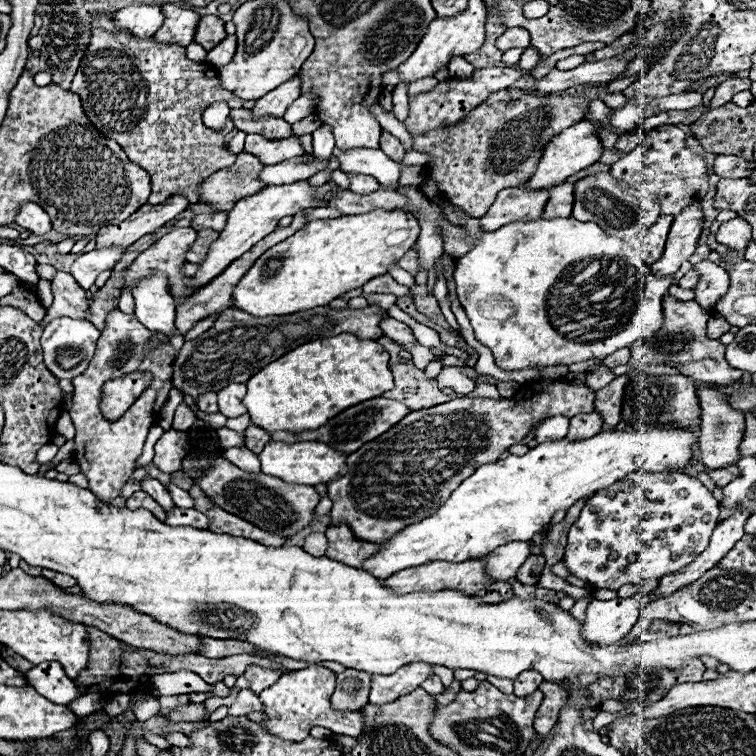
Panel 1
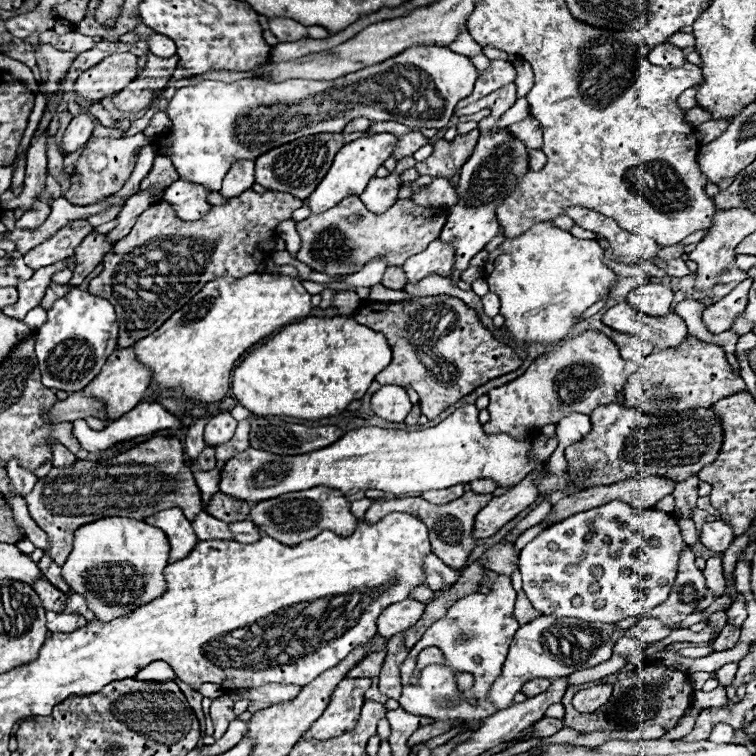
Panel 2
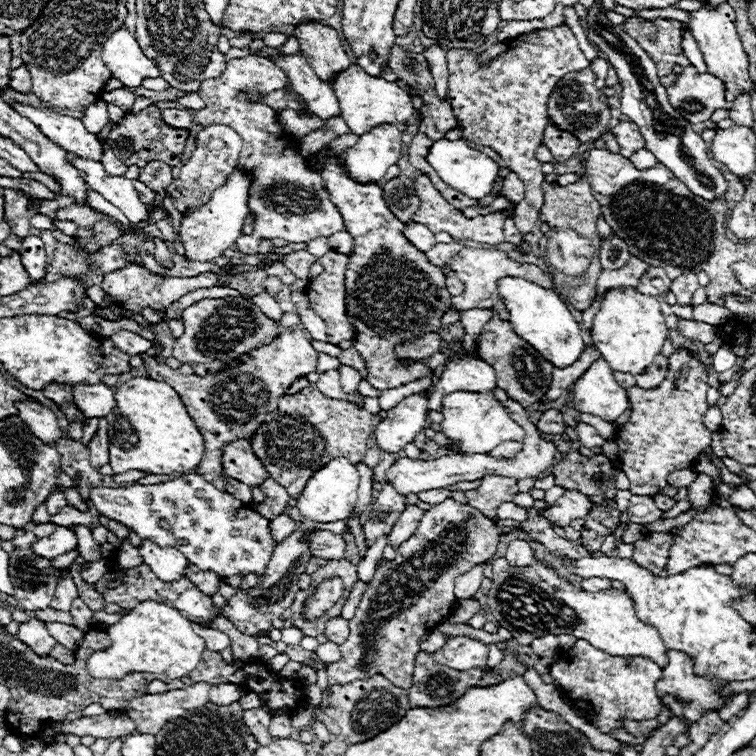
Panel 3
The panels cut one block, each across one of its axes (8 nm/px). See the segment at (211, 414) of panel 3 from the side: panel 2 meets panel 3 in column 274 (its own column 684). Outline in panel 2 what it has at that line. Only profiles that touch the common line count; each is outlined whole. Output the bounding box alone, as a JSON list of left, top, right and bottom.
[624,334,748,416]

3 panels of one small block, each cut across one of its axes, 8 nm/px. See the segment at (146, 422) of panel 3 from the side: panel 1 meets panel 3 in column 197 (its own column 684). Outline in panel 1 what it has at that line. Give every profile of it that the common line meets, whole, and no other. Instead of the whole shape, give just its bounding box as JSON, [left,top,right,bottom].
[364,426,700,580]

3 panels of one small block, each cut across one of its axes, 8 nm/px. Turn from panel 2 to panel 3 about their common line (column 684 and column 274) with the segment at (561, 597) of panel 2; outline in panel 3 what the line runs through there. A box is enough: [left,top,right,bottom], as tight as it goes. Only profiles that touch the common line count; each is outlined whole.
[88,472,276,578]

